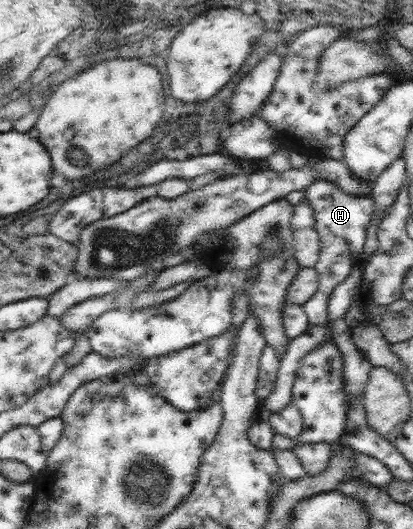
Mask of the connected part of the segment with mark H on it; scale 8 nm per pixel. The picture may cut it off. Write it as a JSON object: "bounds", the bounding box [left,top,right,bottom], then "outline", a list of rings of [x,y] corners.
{"bounds":[302,180,373,327],"outline":[[[316,180],[304,193],[313,207],[316,232],[322,243],[318,262],[313,268],[318,274],[319,287],[314,296],[302,306],[311,327],[314,327],[328,321],[328,303],[332,291],[347,279],[355,265],[360,262],[360,255],[366,244],[367,227],[372,221],[373,213],[369,199],[346,193],[330,180]]]}

